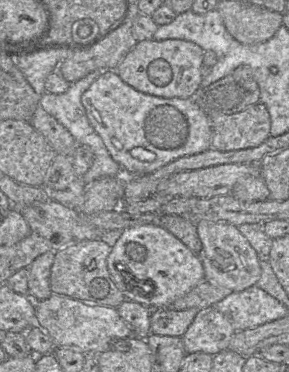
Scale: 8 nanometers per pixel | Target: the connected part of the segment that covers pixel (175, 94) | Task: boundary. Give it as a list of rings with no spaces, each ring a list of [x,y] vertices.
[[[179,39],[140,41],[116,68],[119,77],[135,90],[162,98],[188,99],[201,86],[204,50],[197,44]]]

